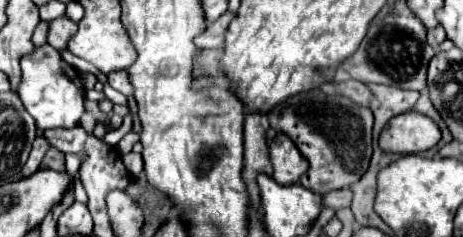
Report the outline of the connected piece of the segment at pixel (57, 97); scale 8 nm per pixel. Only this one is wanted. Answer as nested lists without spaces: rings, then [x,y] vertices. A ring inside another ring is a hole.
[[[48,43],[36,47],[30,55],[24,55],[21,59],[21,69],[22,83],[18,87],[18,95],[26,111],[34,117],[36,127],[42,131],[54,127],[76,127],[84,113],[84,87],[78,79],[78,71],[62,59],[60,51]]]

